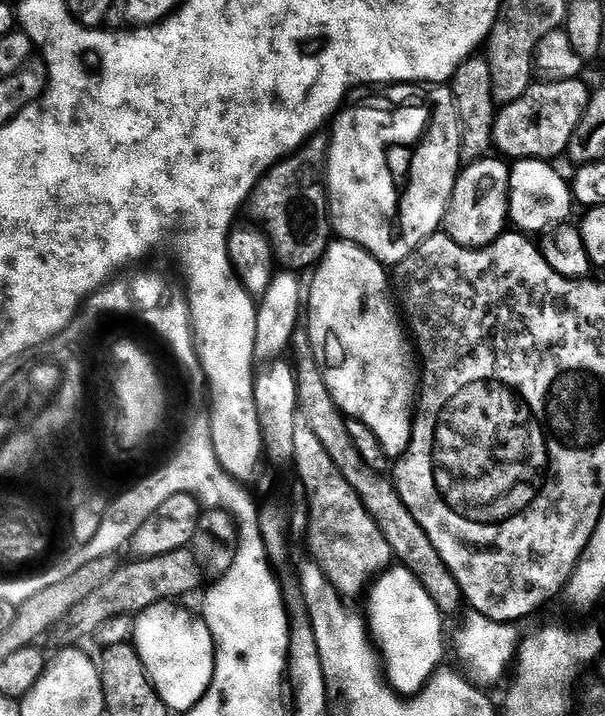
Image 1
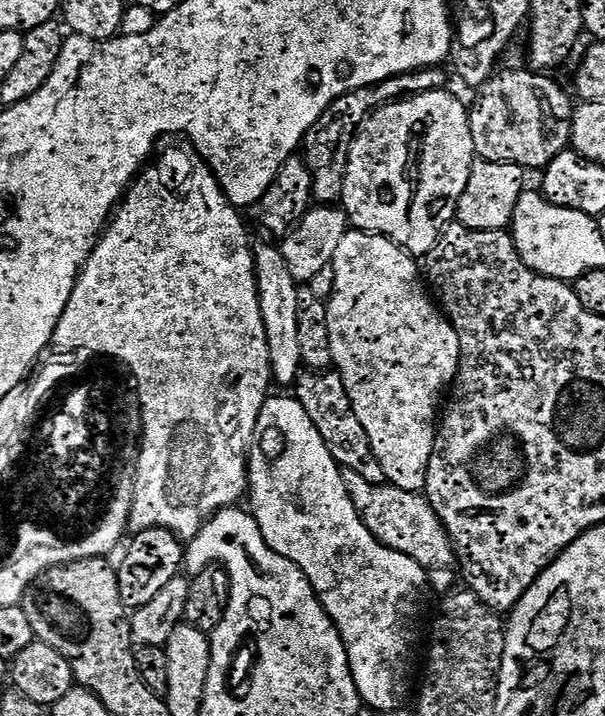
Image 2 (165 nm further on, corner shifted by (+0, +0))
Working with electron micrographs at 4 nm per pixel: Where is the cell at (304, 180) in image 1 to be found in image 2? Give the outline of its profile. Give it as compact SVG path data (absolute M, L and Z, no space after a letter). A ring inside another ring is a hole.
M424 70L409 72L407 76L392 76L389 80L347 92L342 98L326 106L318 122L314 122L314 126L310 126L310 130L305 134L302 145L302 159L307 165L308 174L312 179L312 190L317 201L327 201L324 199L327 198L328 191L332 191L332 194L339 193L343 184L344 164L341 162L347 161L348 145L351 144L353 138L353 133L347 132L344 128L349 128L349 130L359 128L365 117L386 103L399 101L409 94L423 94L429 89L439 89L442 82L438 73L439 71L436 70Z

